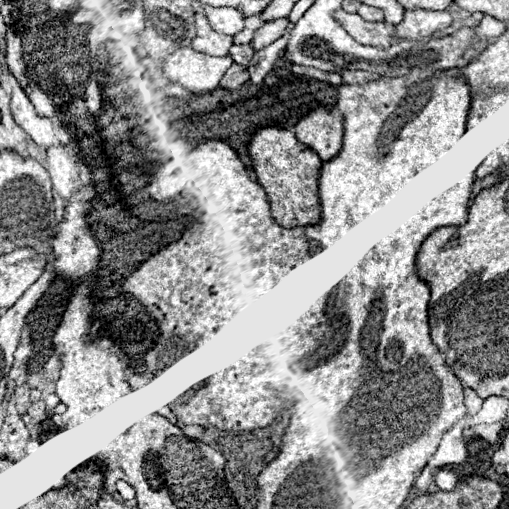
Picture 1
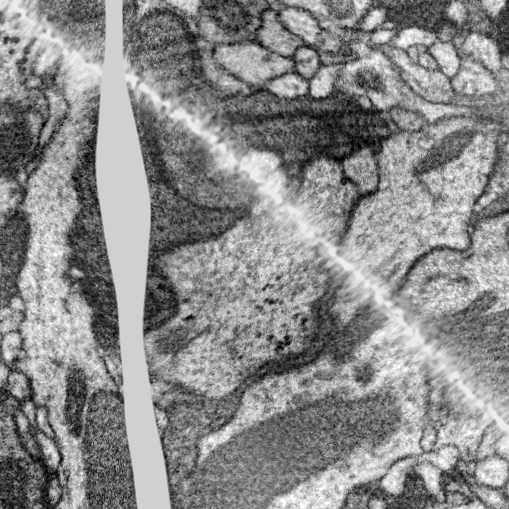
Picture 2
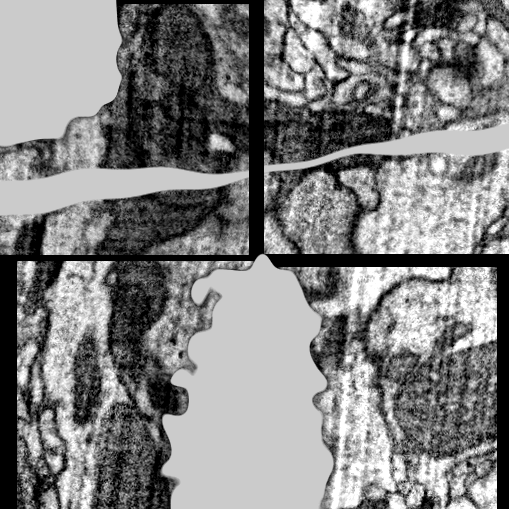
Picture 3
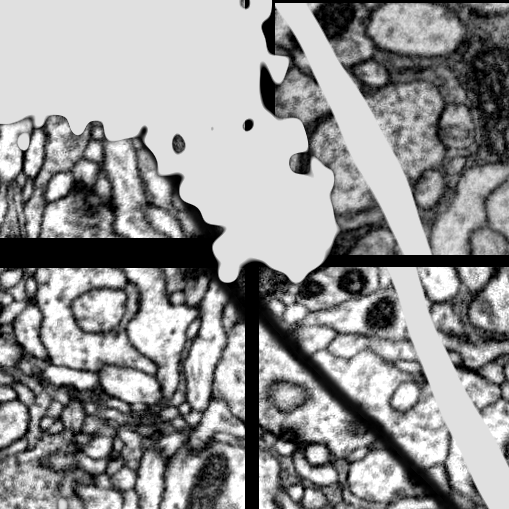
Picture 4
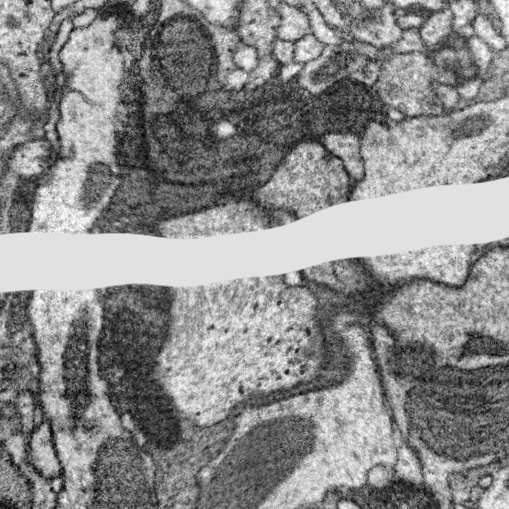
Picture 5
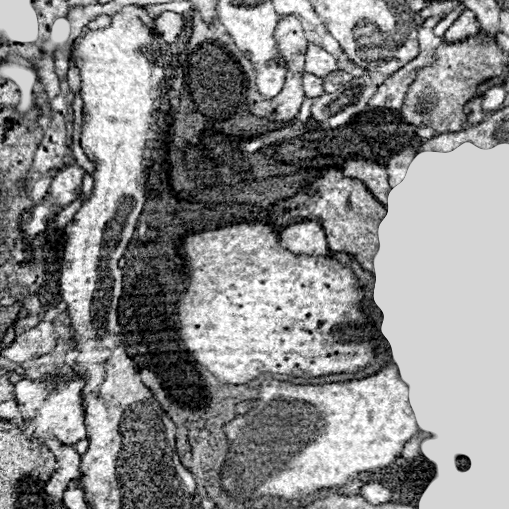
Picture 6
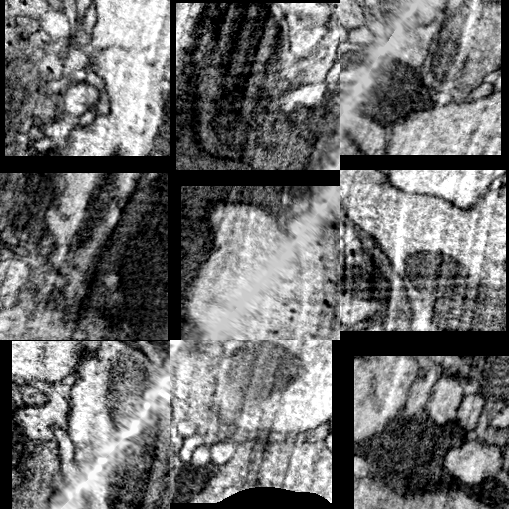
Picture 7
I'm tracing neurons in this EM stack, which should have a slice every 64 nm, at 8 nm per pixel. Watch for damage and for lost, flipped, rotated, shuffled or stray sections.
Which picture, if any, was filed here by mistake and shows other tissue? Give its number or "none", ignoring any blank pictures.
4

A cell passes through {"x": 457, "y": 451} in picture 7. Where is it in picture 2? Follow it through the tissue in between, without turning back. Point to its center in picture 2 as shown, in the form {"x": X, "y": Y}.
{"x": 491, "y": 471}

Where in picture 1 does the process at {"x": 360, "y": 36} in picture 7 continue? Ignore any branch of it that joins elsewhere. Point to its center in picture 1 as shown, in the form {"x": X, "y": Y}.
{"x": 242, "y": 54}

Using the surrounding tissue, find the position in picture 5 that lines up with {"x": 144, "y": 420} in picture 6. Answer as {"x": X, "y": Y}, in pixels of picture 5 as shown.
{"x": 125, "y": 466}

